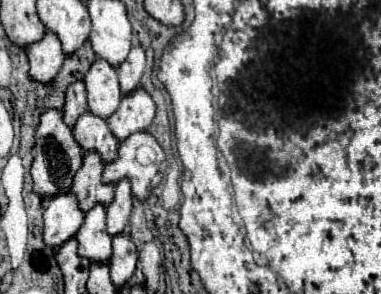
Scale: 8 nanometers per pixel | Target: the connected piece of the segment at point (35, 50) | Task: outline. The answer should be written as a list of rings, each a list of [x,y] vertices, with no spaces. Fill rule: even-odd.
[[[46,33],[42,41],[32,43],[28,49],[28,63],[30,63],[30,79],[38,83],[50,83],[54,75],[58,75],[62,63],[64,63],[64,53],[60,39],[54,33]]]

